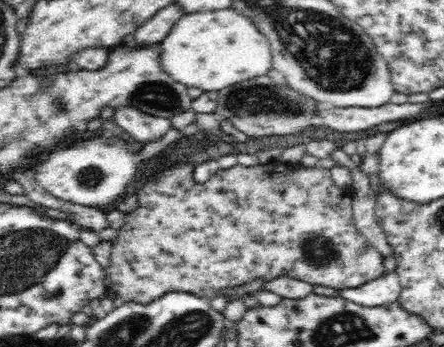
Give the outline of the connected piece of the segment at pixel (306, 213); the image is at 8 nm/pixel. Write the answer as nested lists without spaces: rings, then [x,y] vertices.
[[[277,161],[269,165],[237,164],[227,170],[220,168],[203,184],[192,179],[193,170],[189,165],[173,167],[160,179],[156,179],[156,171],[143,174],[147,181],[153,182],[140,190],[139,207],[125,215],[125,225],[113,240],[110,265],[105,268],[110,288],[120,301],[147,304],[175,291],[192,292],[210,300],[229,288],[283,275],[343,291],[384,274],[384,256],[355,226],[350,189],[337,186],[330,169]]]

